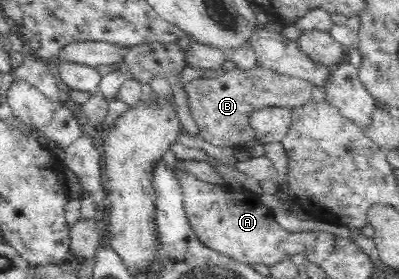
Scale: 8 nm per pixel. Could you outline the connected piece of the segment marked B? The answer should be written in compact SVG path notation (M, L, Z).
M260 64L250 70L232 69L217 74L214 78L198 77L184 86L187 94L189 109L192 112L192 118L196 121L199 128L199 135L206 141L218 147L225 146L246 146L245 143L254 141L254 129L249 124L250 116L256 108L264 108L264 106L284 106L288 108L296 108L302 106L312 98L315 84L309 80L298 78L297 76L288 76L280 74L271 68L262 67Z

